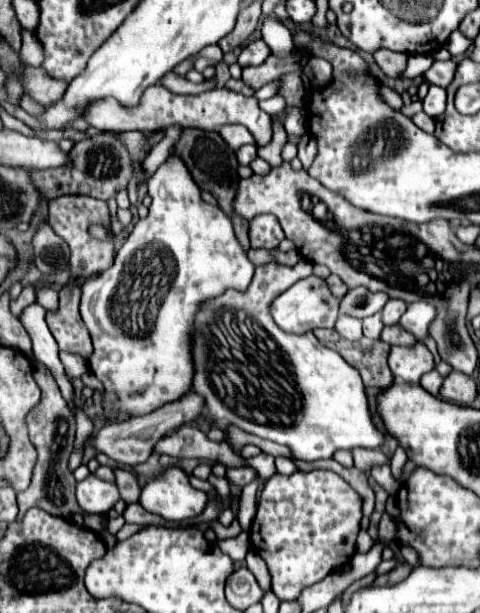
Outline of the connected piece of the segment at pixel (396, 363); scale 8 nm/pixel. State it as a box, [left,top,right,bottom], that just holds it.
[389,343,433,383]

